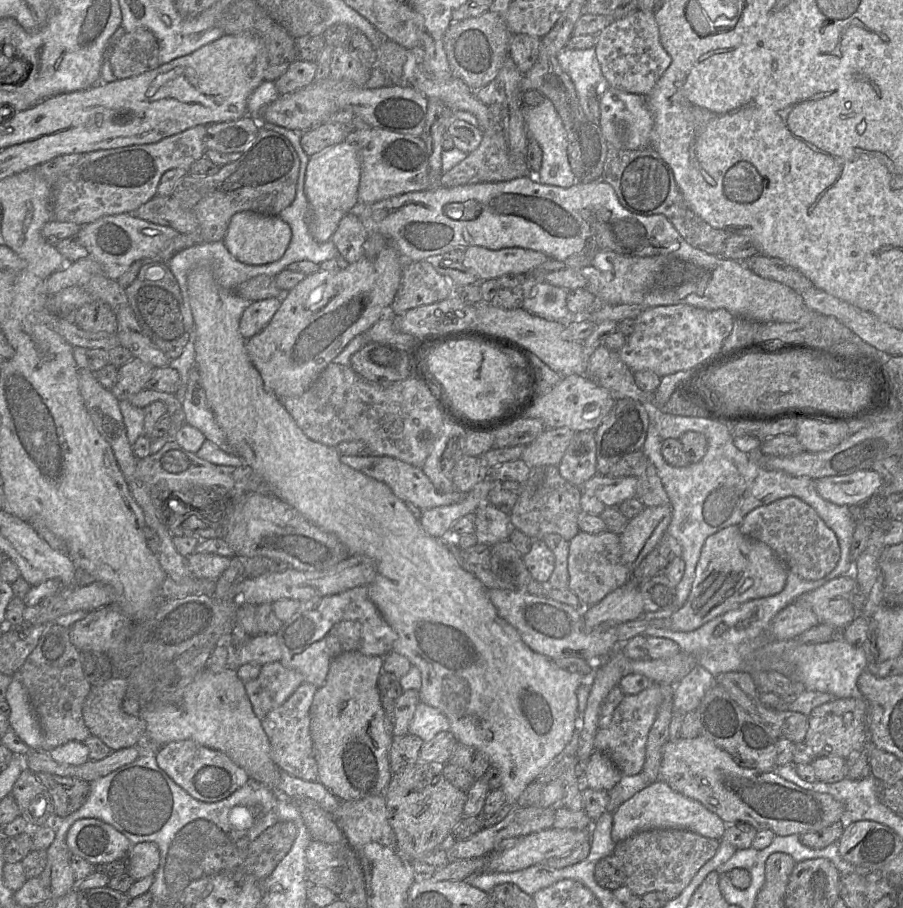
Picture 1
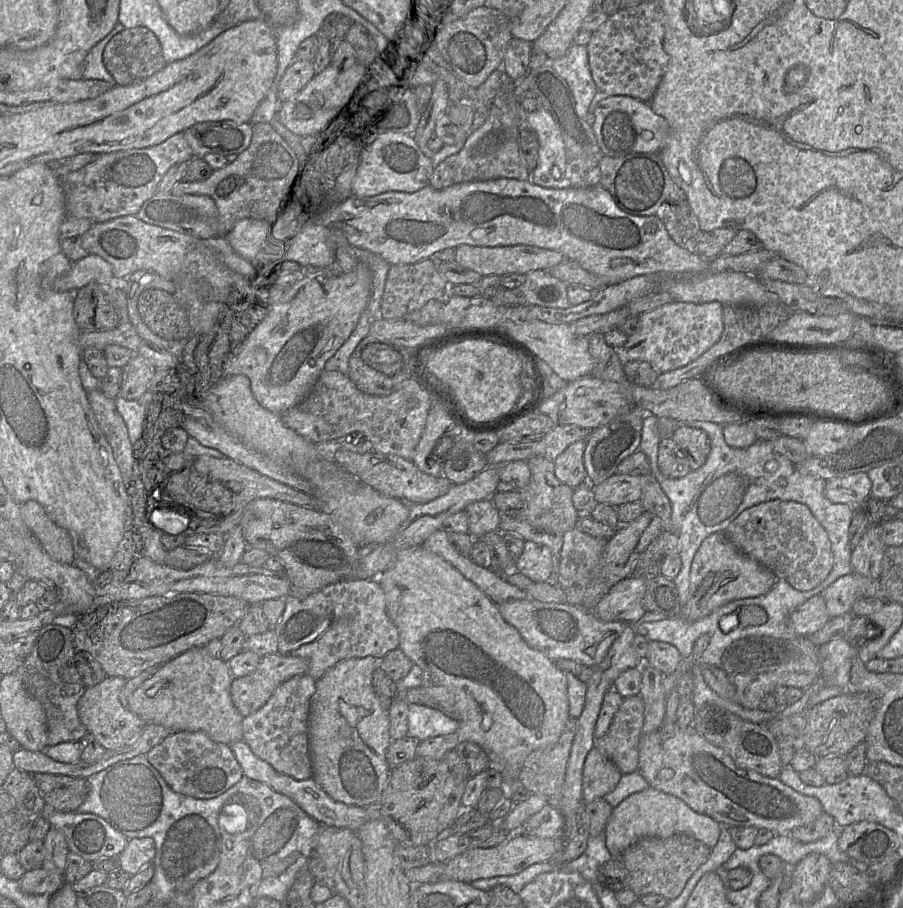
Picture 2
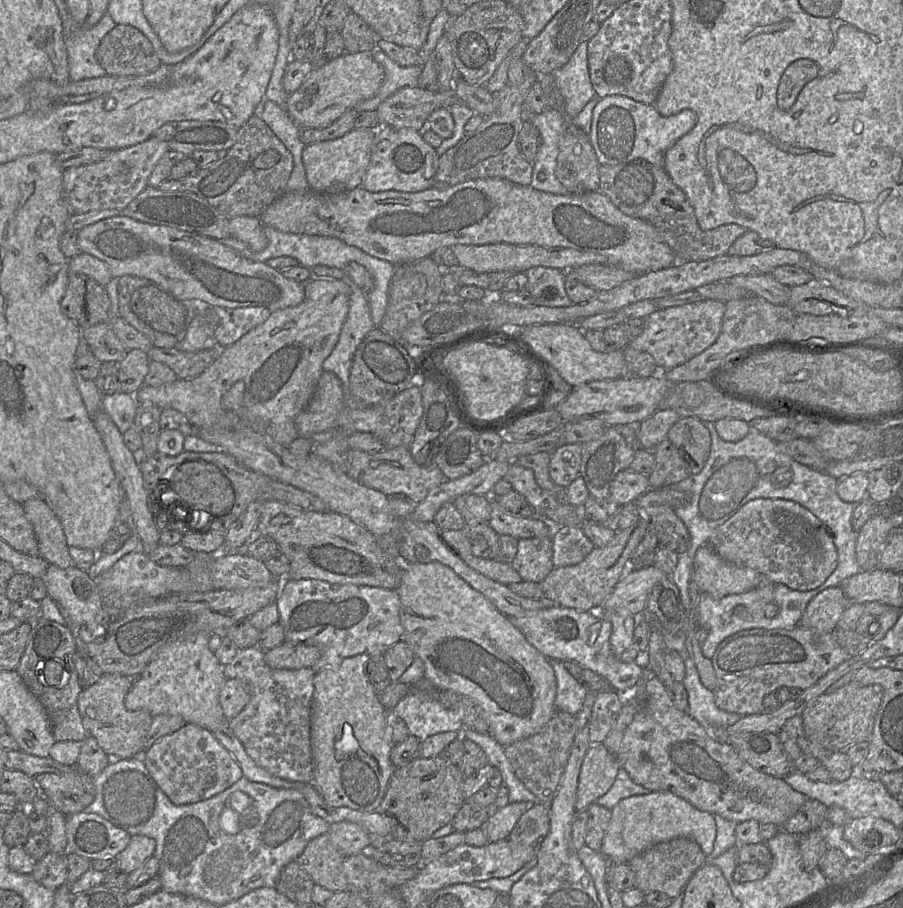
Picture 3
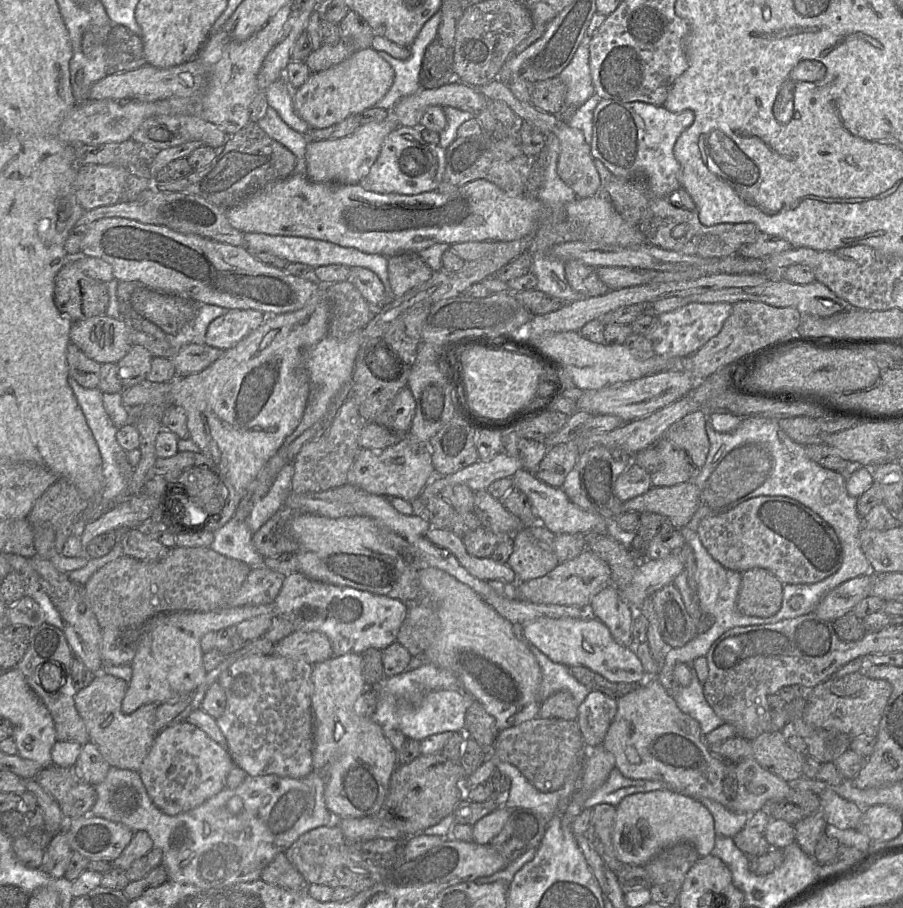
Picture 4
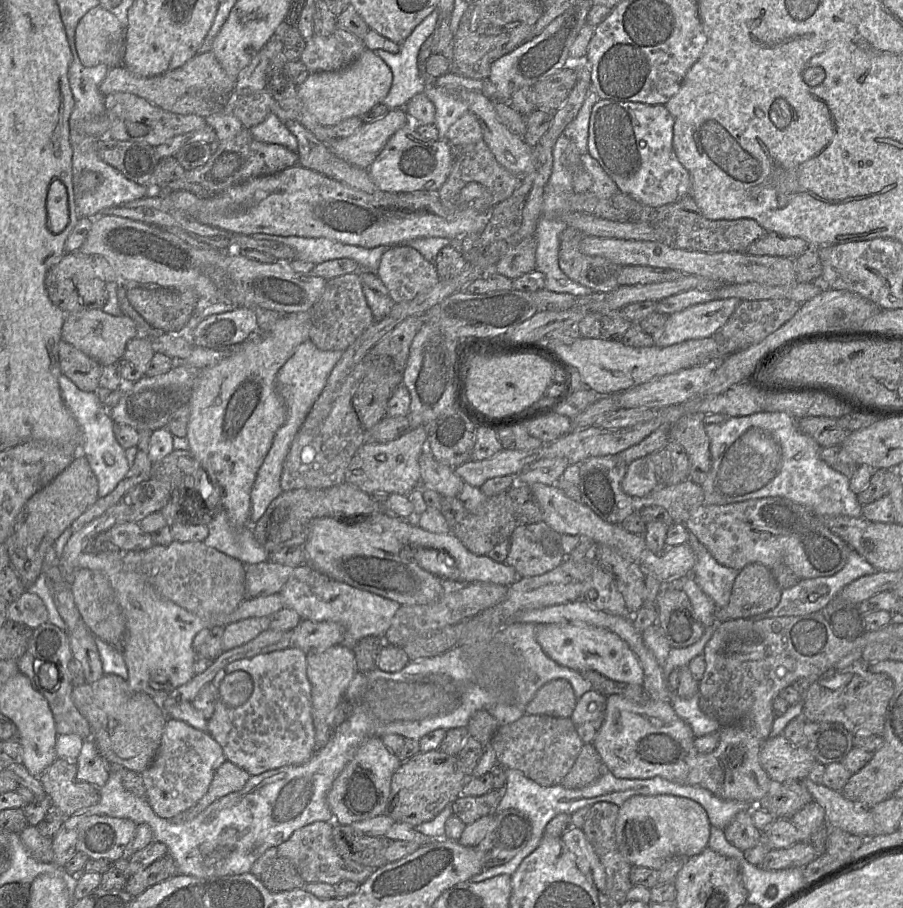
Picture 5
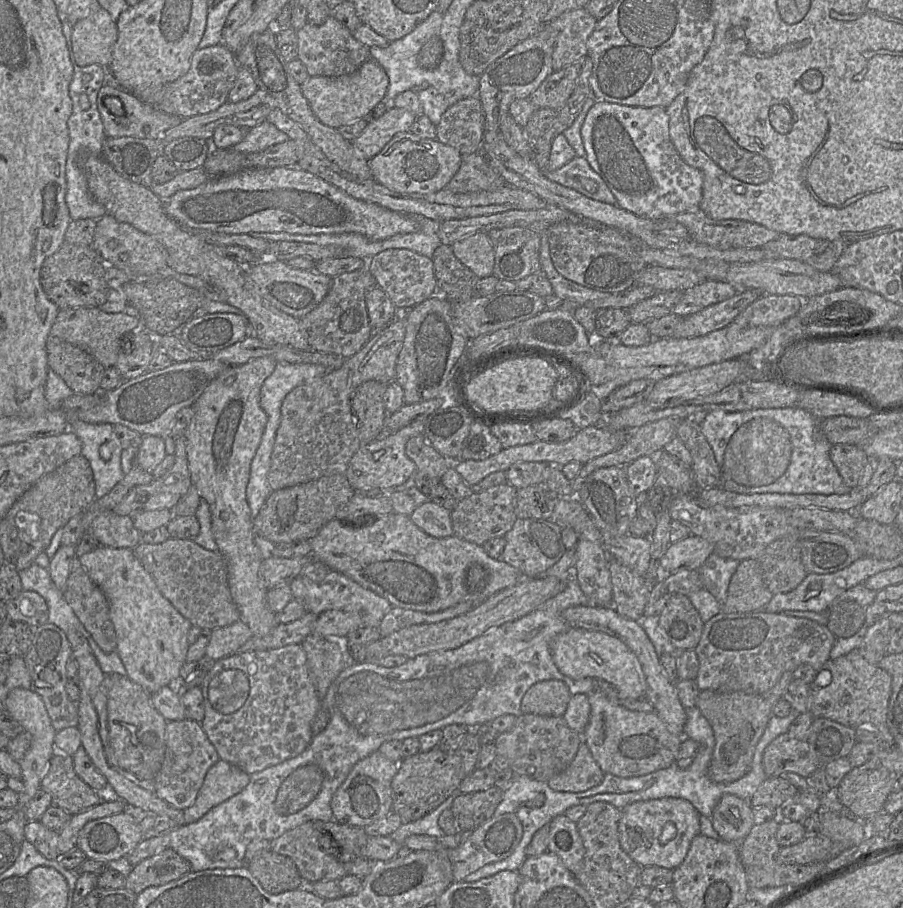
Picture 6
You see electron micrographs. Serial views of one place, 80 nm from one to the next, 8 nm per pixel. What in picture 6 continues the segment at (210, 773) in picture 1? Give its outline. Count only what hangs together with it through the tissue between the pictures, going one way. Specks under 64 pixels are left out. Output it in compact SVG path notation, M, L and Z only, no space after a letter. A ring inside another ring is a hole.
M188 718L168 721L164 760L160 771L152 780L157 796L176 809L185 810L194 803L207 771L219 759L199 722Z

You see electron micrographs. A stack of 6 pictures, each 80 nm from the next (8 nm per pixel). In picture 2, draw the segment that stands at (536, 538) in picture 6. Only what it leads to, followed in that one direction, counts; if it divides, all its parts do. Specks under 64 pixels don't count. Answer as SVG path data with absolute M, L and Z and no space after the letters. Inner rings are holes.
M525 541L521 556L516 559L515 571L534 583L552 582L553 555L549 547Z

